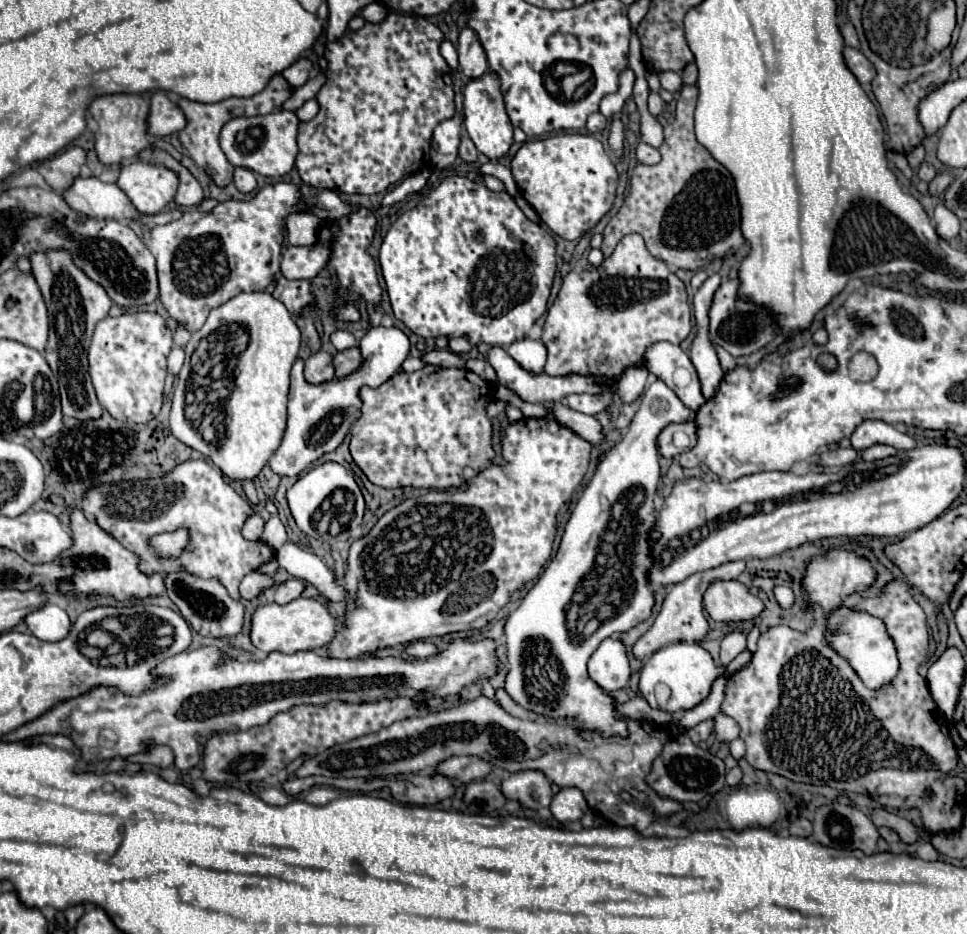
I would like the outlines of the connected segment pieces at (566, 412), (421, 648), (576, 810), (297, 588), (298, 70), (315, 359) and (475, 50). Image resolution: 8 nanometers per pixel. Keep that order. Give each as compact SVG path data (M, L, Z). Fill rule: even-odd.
M547 401L543 403L545 407L553 409L557 421L569 429L573 429L577 435L581 435L585 441L589 443L605 443L605 435L603 435L603 427L601 423L593 417L593 415L585 415L585 413L579 413L579 411L573 411L561 403L553 403L553 401Z
M413 641L413 643L409 643L409 645L403 645L401 649L403 649L403 653L407 653L407 655L413 655L413 657L423 659L423 657L429 657L431 653L435 653L437 647L435 647L433 643L427 643L427 641Z
M567 787L553 797L549 809L559 823L565 823L565 821L581 819L589 807L583 793L577 787Z
M289 577L287 581L283 581L283 583L279 583L279 585L275 587L275 595L273 595L273 599L275 599L275 603L285 605L285 603L297 599L297 597L301 595L303 589L305 589L303 581L299 581L299 579L295 579L295 577Z
M299 59L283 71L283 77L289 81L289 85L293 89L297 89L299 85L303 85L309 79L309 71L311 71L311 61L309 59Z
M317 351L305 361L305 381L319 385L333 381L333 355L327 351Z
M463 27L463 31L459 33L457 51L459 51L459 67L463 71L463 77L481 77L489 69L485 49L471 27Z

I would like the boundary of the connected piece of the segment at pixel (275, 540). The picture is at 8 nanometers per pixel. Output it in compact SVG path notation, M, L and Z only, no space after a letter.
M273 501L265 504L266 509L270 512L271 517L265 523L264 531L260 537L260 540L268 544L274 552L288 540L285 526L280 521L277 515L277 509Z

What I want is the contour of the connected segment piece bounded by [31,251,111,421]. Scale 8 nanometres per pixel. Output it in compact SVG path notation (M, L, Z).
M63 251L31 255L31 267L49 311L49 343L45 347L45 359L59 379L63 415L77 421L99 419L103 407L99 405L95 389L91 385L87 349L95 325L107 317L111 299L107 297L107 293L103 293L103 287L95 285L95 281L91 281L81 269L77 269L71 257L67 257L67 253Z

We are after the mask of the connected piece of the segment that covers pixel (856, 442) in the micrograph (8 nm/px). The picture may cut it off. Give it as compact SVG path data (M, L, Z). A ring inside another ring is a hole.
M863 421L851 435L851 445L857 451L863 451L877 443L885 443L895 449L913 449L915 447L915 439L911 435L905 435L883 421Z

